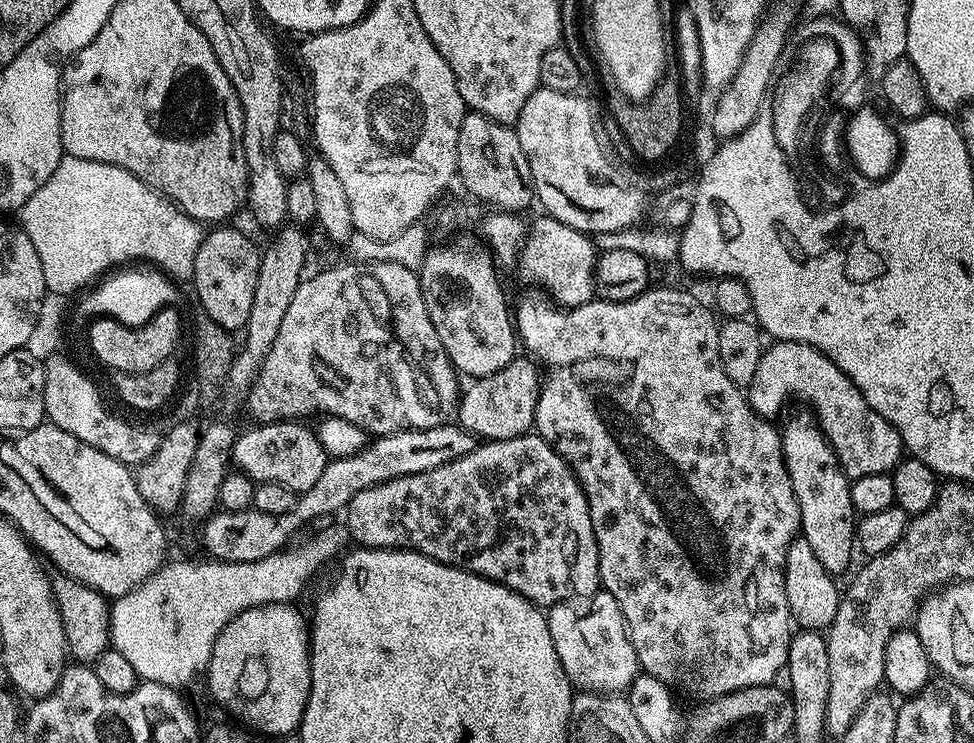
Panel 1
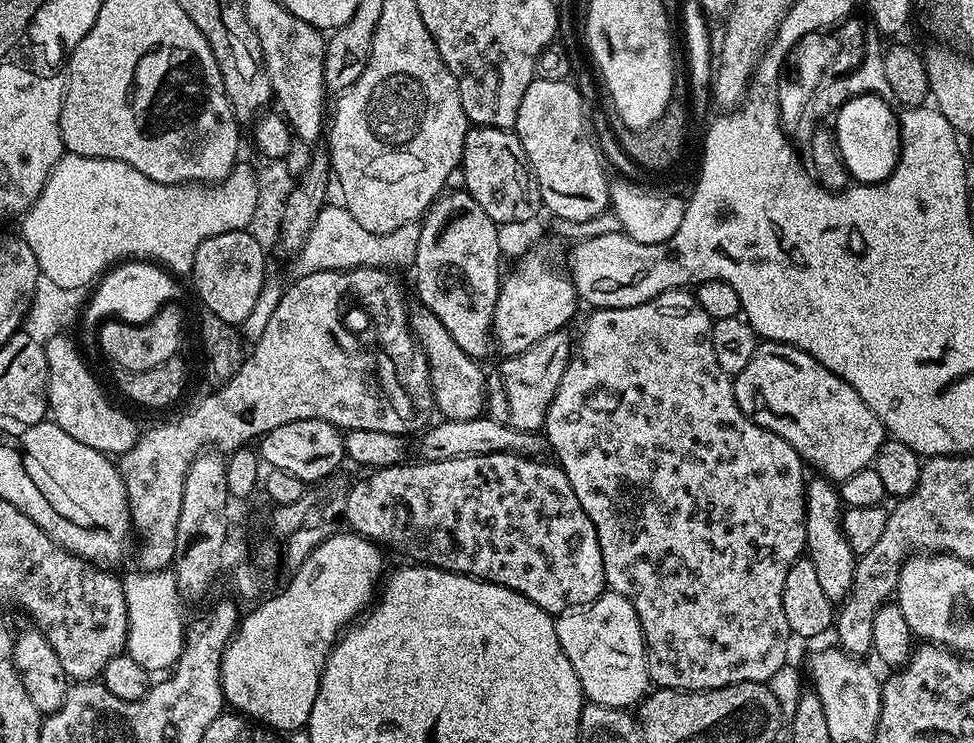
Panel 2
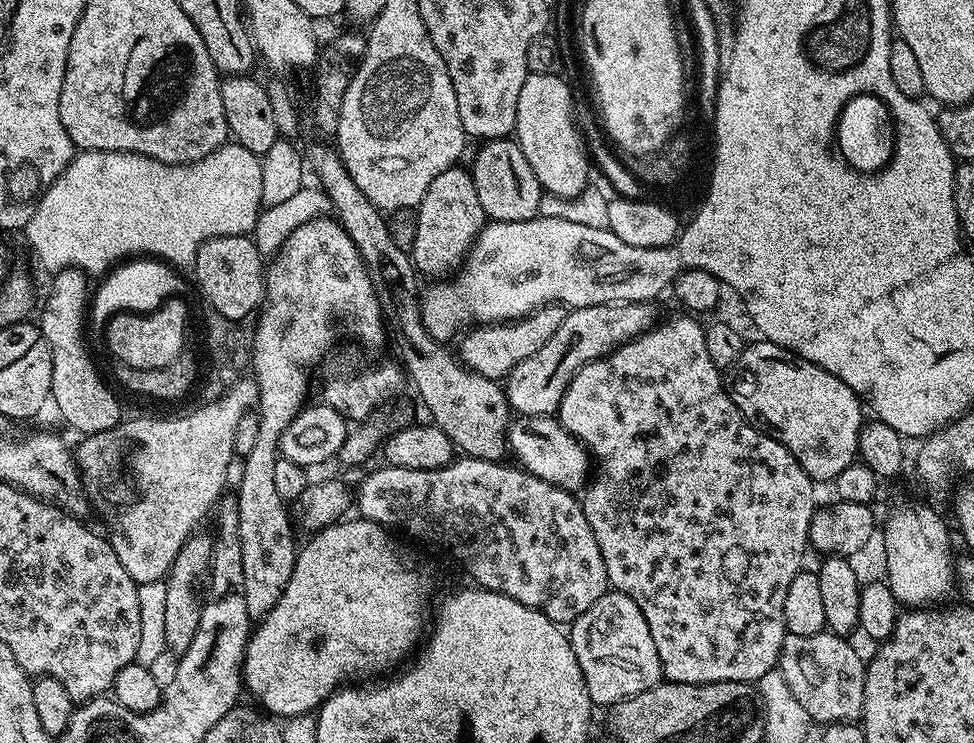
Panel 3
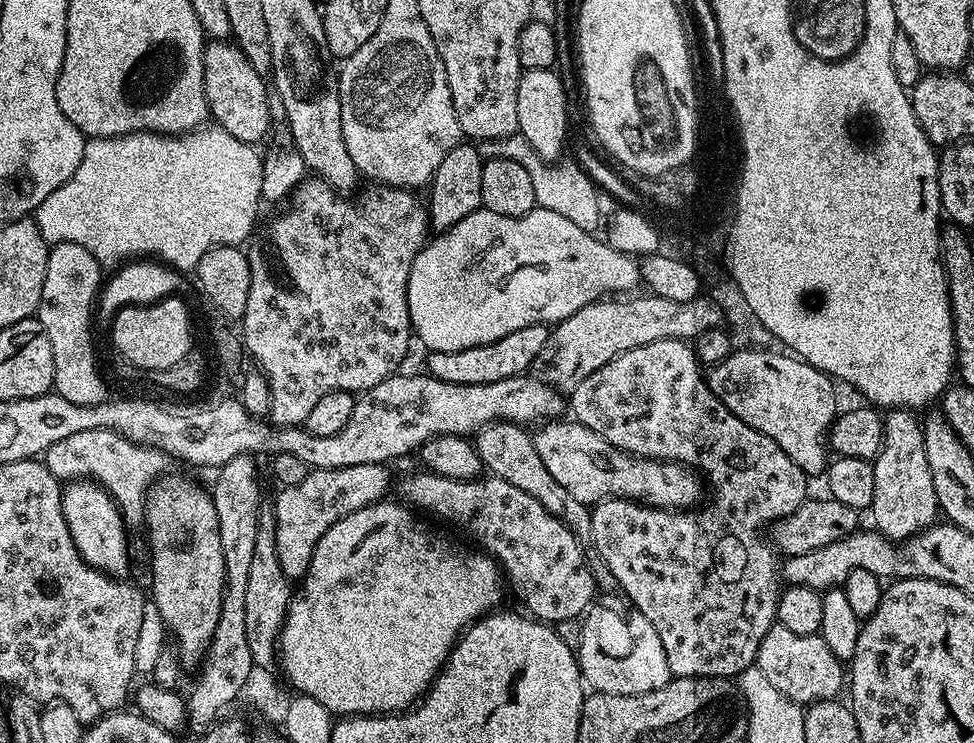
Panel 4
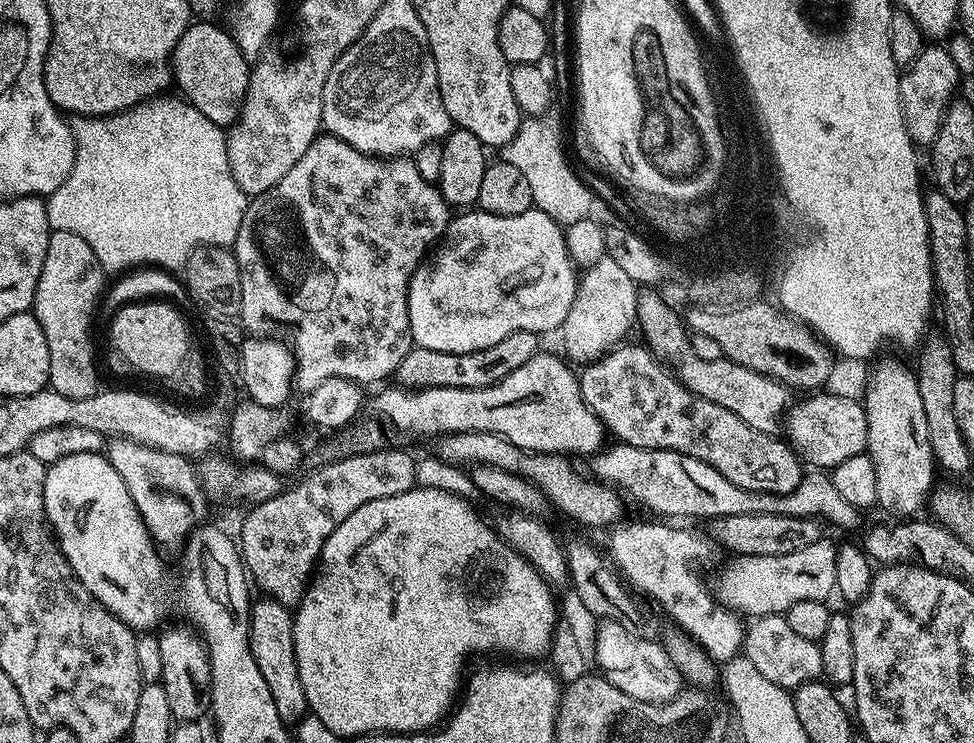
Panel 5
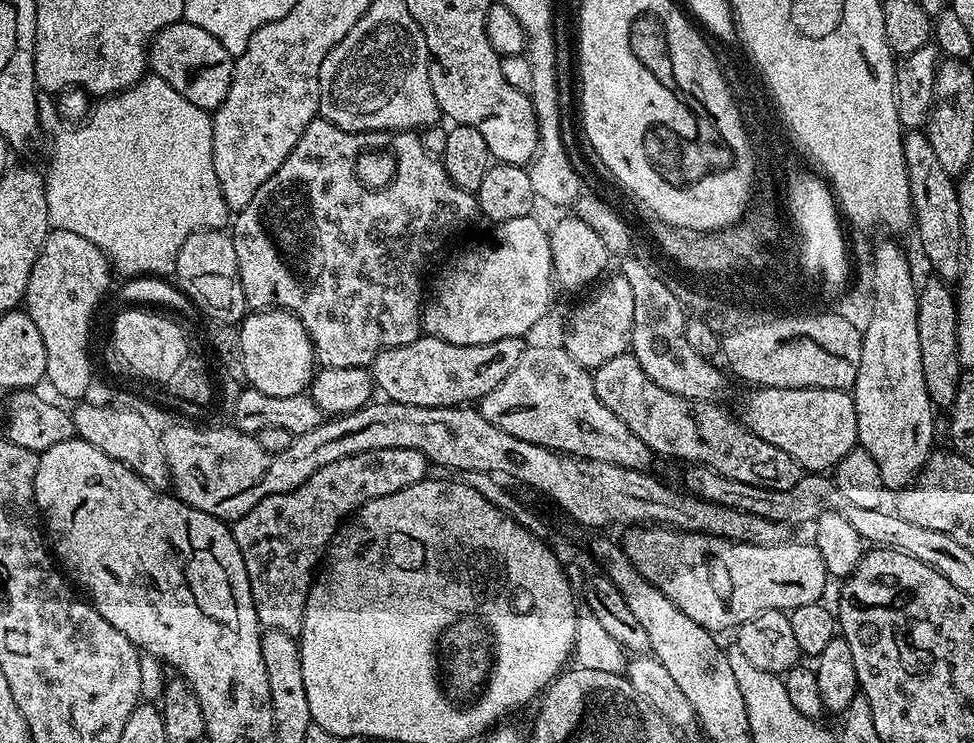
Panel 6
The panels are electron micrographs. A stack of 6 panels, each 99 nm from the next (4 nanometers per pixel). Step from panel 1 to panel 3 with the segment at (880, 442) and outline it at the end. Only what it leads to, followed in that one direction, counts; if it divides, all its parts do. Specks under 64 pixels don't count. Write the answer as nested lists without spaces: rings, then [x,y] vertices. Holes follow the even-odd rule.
[[[760,338],[757,341],[757,344],[749,343],[738,362],[734,362],[732,367],[727,369],[728,396],[749,424],[756,425],[760,431],[780,440],[782,446],[786,446],[786,450],[794,454],[794,458],[802,466],[802,470],[806,470],[812,481],[836,481],[838,474],[842,474],[846,466],[857,463],[858,460],[860,429],[866,423],[866,412],[860,397],[854,390],[850,390],[850,386],[846,386],[846,382],[822,370],[822,366],[796,356],[790,350],[772,344],[766,339]]]

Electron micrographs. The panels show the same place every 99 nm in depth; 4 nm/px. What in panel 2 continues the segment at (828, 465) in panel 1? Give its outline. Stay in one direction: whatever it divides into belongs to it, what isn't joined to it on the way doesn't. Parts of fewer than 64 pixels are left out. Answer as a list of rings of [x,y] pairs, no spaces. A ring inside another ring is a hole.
[[[823,478],[809,479],[804,489],[806,514],[806,559],[814,562],[814,571],[818,574],[818,583],[833,605],[843,604],[850,594],[854,582],[854,570],[858,557],[848,544],[848,537],[842,527],[842,501],[837,485]]]

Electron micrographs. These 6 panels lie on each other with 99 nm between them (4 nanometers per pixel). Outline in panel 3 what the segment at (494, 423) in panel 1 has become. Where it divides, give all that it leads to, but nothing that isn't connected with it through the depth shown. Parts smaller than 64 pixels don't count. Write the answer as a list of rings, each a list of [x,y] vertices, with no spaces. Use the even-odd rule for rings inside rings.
[[[634,302],[571,309],[565,315],[562,326],[558,326],[558,331],[546,341],[546,346],[542,346],[538,354],[526,358],[526,362],[518,362],[518,366],[514,366],[512,373],[506,377],[503,389],[509,409],[521,416],[556,416],[569,382],[582,366],[592,360],[600,360],[621,344],[657,327],[656,306],[652,302]]]

